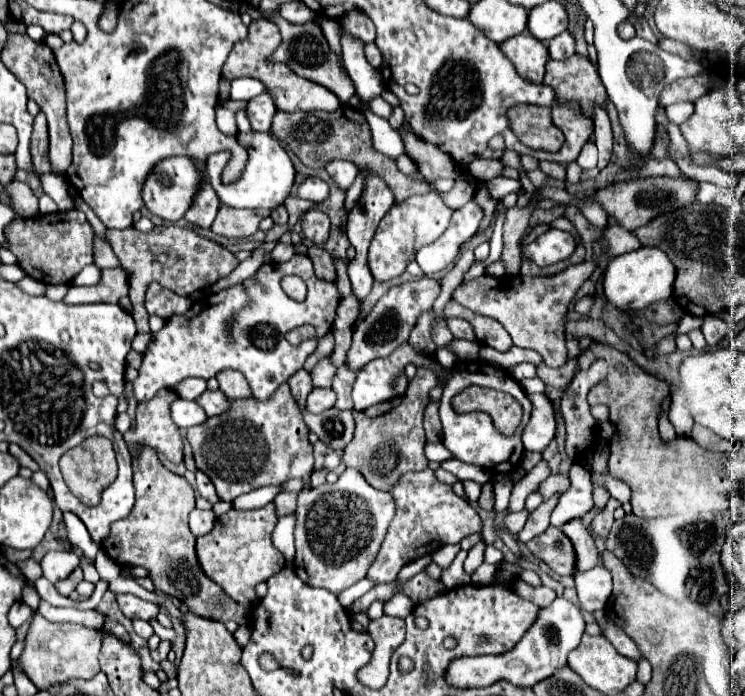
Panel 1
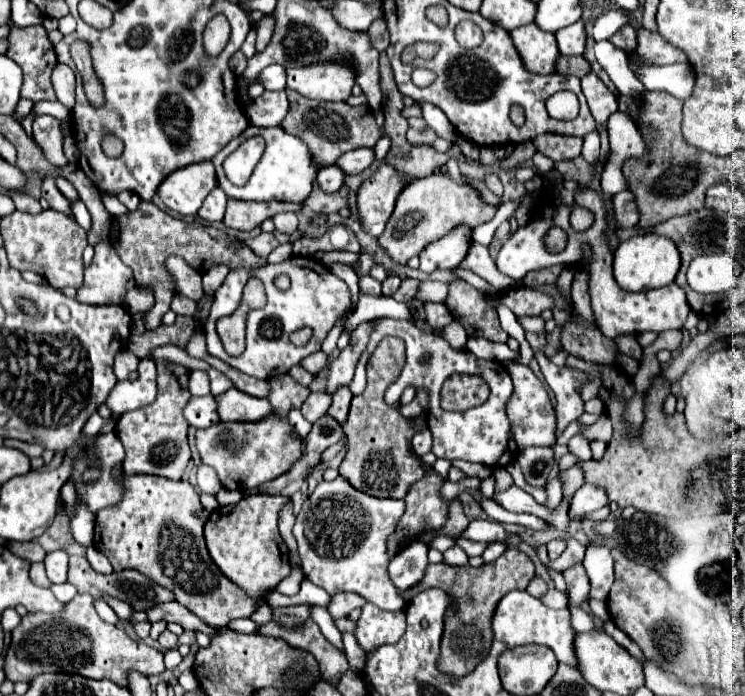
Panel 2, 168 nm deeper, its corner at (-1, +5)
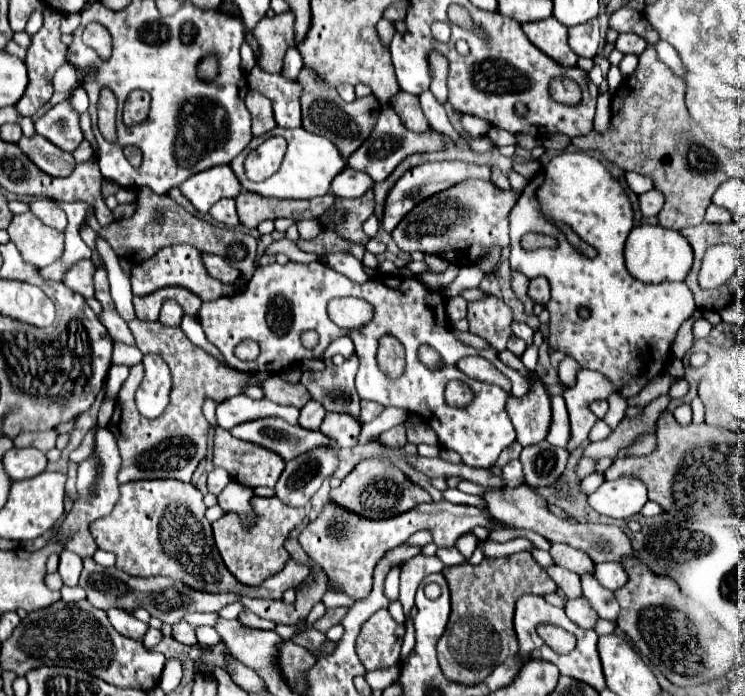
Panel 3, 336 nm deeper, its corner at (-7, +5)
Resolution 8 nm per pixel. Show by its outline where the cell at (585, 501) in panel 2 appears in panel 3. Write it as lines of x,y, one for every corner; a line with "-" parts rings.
620,477
616,481
604,481
592,495
590,505
608,517
628,519
642,511
648,501
646,487
640,479

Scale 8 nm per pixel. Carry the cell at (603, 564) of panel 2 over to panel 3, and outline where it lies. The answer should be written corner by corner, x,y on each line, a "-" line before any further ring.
598,563
596,565
596,579
610,591
618,591
626,585
628,573
620,563

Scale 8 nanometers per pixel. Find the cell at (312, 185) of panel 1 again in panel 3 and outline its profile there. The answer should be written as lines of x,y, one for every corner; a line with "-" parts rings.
352,167
338,173
336,179
332,181
332,193
344,199
362,197
372,187
374,187
374,179
370,175
364,175
364,171
356,171

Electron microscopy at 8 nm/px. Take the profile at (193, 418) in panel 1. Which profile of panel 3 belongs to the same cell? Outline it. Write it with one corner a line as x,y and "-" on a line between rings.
236,395
232,399
226,399
224,403
220,403
216,407
216,417
218,417
218,425
222,429
232,429
240,423
246,421
254,421
260,417
282,417
284,421
298,425
298,415
300,409
296,407
284,407
284,405
276,405
268,399
250,399
248,395

